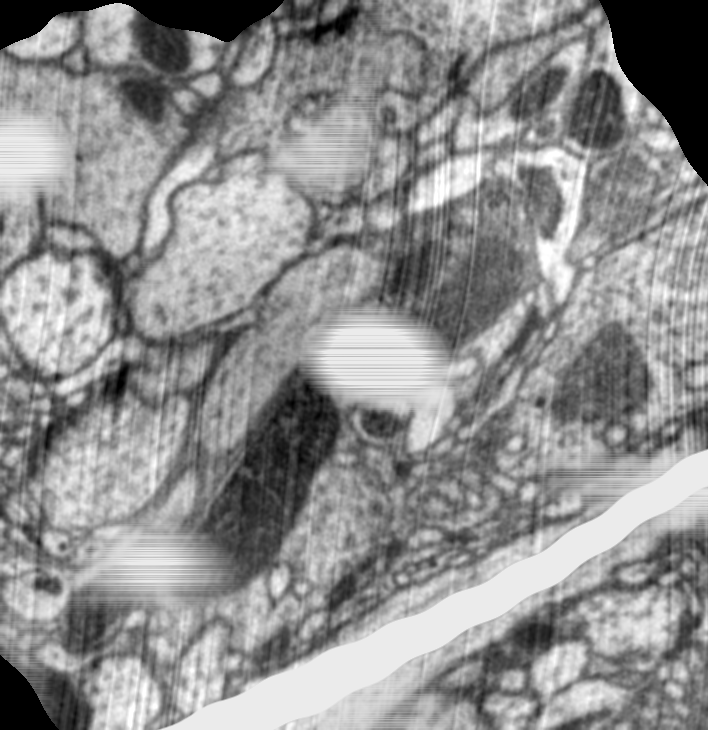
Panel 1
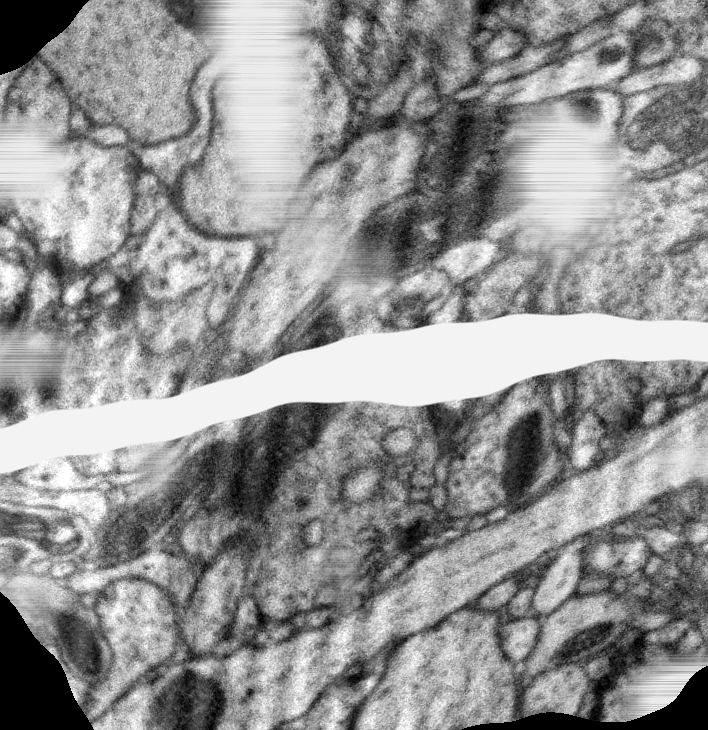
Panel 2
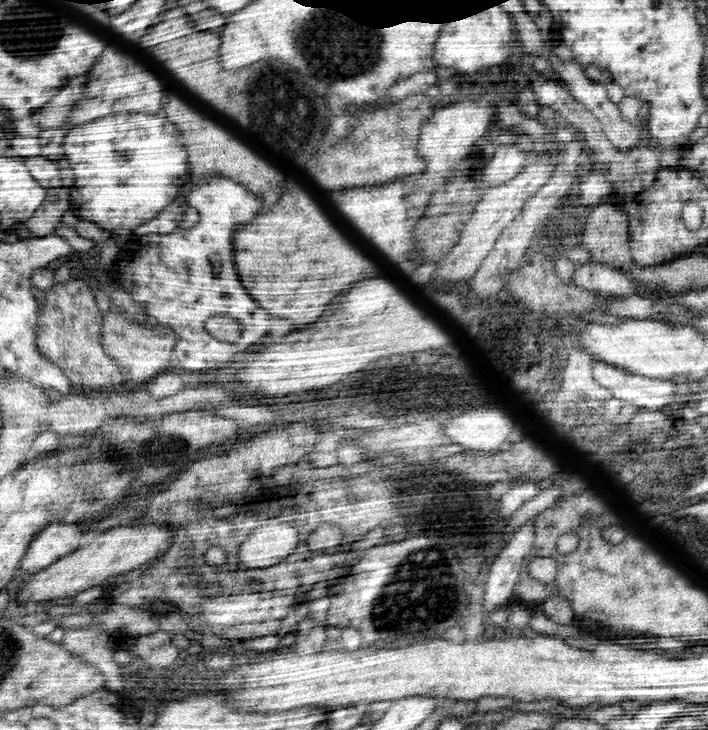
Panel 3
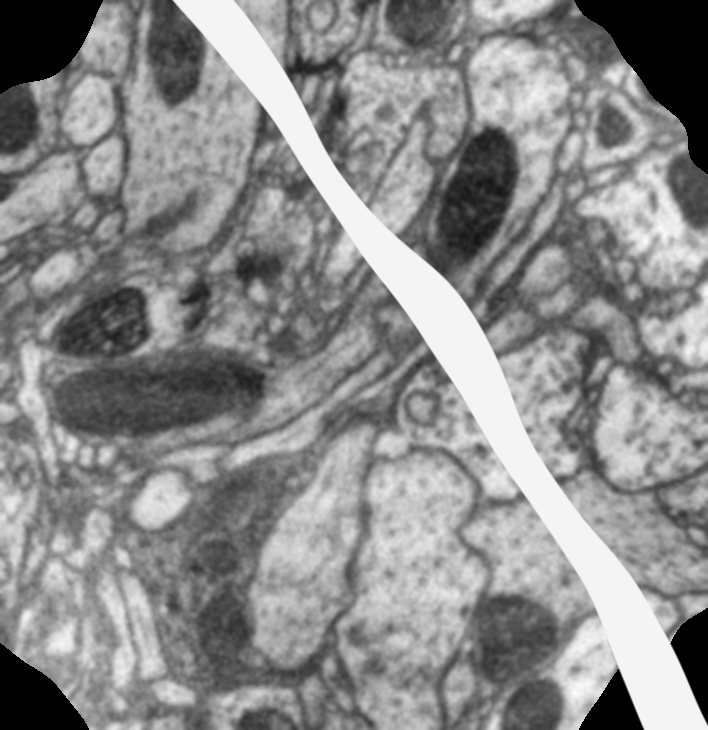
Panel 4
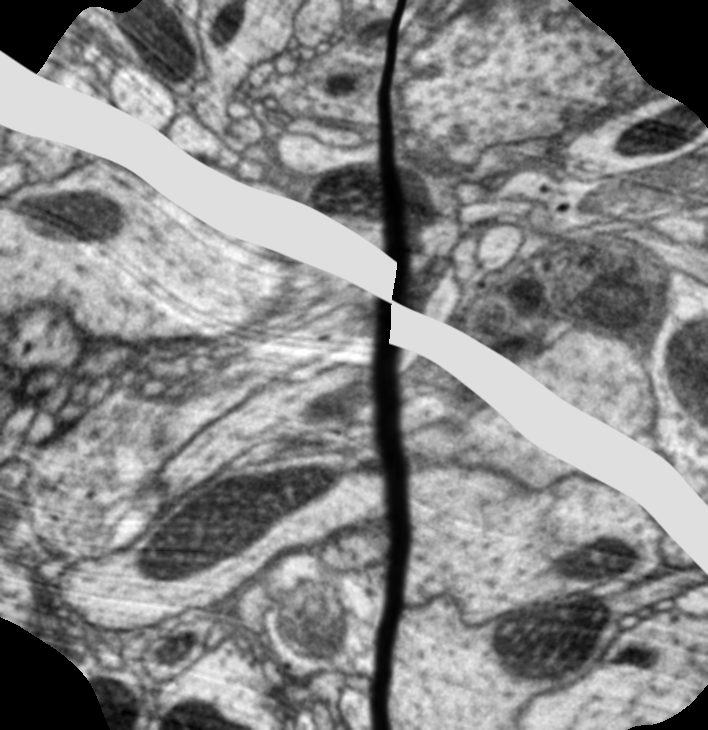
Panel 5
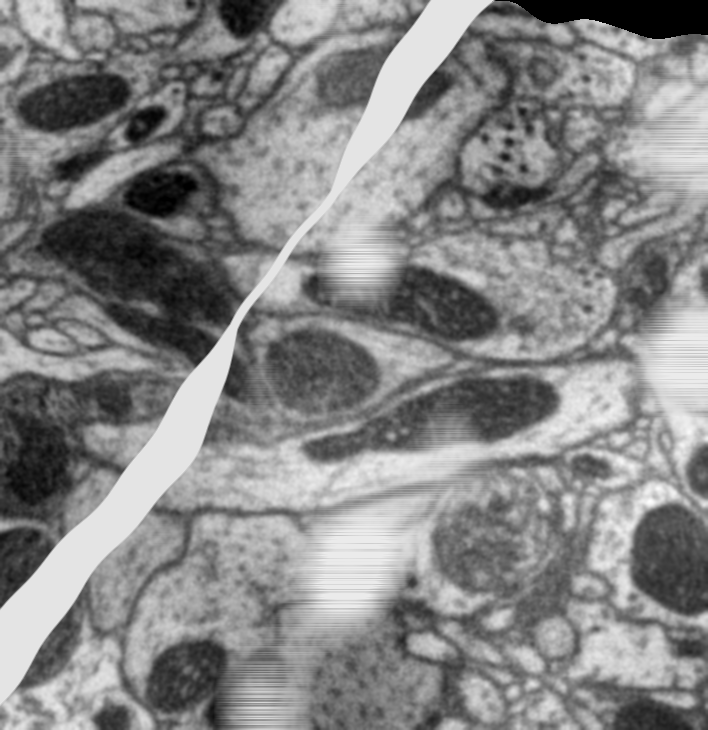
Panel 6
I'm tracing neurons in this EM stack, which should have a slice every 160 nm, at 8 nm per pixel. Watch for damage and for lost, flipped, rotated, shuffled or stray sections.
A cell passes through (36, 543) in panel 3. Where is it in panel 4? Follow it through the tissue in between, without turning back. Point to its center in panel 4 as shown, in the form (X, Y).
(366, 94)

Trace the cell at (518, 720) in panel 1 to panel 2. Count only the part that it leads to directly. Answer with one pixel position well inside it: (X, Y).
(519, 637)

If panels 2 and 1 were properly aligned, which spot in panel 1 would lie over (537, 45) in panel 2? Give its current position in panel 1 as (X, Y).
(491, 101)

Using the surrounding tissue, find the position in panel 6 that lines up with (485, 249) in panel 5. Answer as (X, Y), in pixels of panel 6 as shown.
(88, 342)

